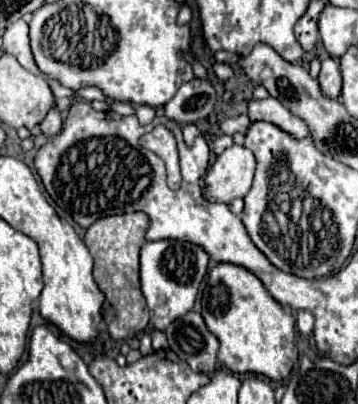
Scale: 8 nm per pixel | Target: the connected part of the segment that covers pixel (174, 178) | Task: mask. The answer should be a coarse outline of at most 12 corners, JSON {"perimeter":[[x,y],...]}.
{"perimeter":[[163,125],[141,137],[141,145],[165,161],[167,185],[179,189],[175,137]]}

